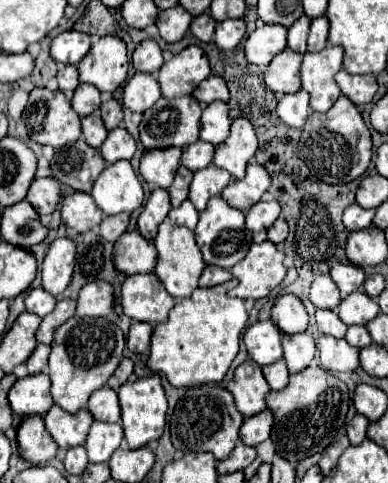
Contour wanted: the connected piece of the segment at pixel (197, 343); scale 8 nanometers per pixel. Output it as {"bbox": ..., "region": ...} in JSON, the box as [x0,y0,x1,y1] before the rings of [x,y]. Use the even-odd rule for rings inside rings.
{"bbox":[148,281,248,387],"region":[[[228,281],[216,287],[198,287],[190,297],[178,299],[172,307],[168,321],[158,323],[152,333],[148,367],[154,373],[164,373],[174,387],[220,383],[238,355],[240,333],[246,327],[248,313],[244,301],[228,297],[228,289],[236,281]]]}

